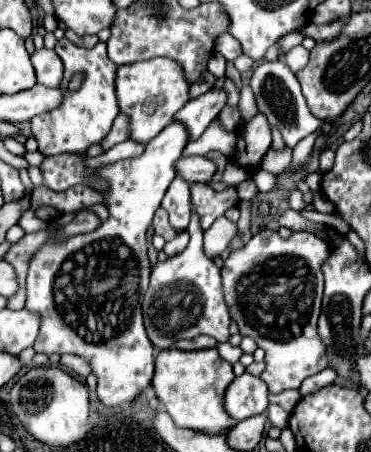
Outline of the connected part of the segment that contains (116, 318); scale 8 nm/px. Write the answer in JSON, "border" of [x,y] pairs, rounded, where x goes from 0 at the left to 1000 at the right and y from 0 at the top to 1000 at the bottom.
{"border":[[[461,272],[391,321],[391,334],[375,347],[358,352],[332,352],[315,361],[272,365],[261,374],[240,374],[229,365],[224,343],[154,343],[154,347],[121,347],[116,361],[105,365],[121,409],[143,423],[181,423],[202,409],[240,414],[240,396],[251,387],[288,405],[288,423],[278,423],[278,454],[288,458],[294,480],[272,489],[272,498],[256,511],[154,529],[148,511],[164,498],[148,489],[132,493],[132,511],[143,520],[127,529],[127,538],[111,551],[100,551],[100,560],[78,577],[73,670],[67,670],[67,684],[105,692],[111,701],[111,732],[89,763],[94,777],[121,785],[197,781],[229,790],[245,803],[251,825],[261,830],[261,874],[272,892],[288,900],[353,892],[407,847],[412,834],[412,763],[391,737],[385,697],[380,697],[380,666],[385,666],[380,648],[396,644],[402,604],[407,604],[391,515],[412,493],[412,476],[429,462],[456,405],[472,396],[466,361],[488,347],[504,312],[509,312],[504,285],[488,272]]]}

